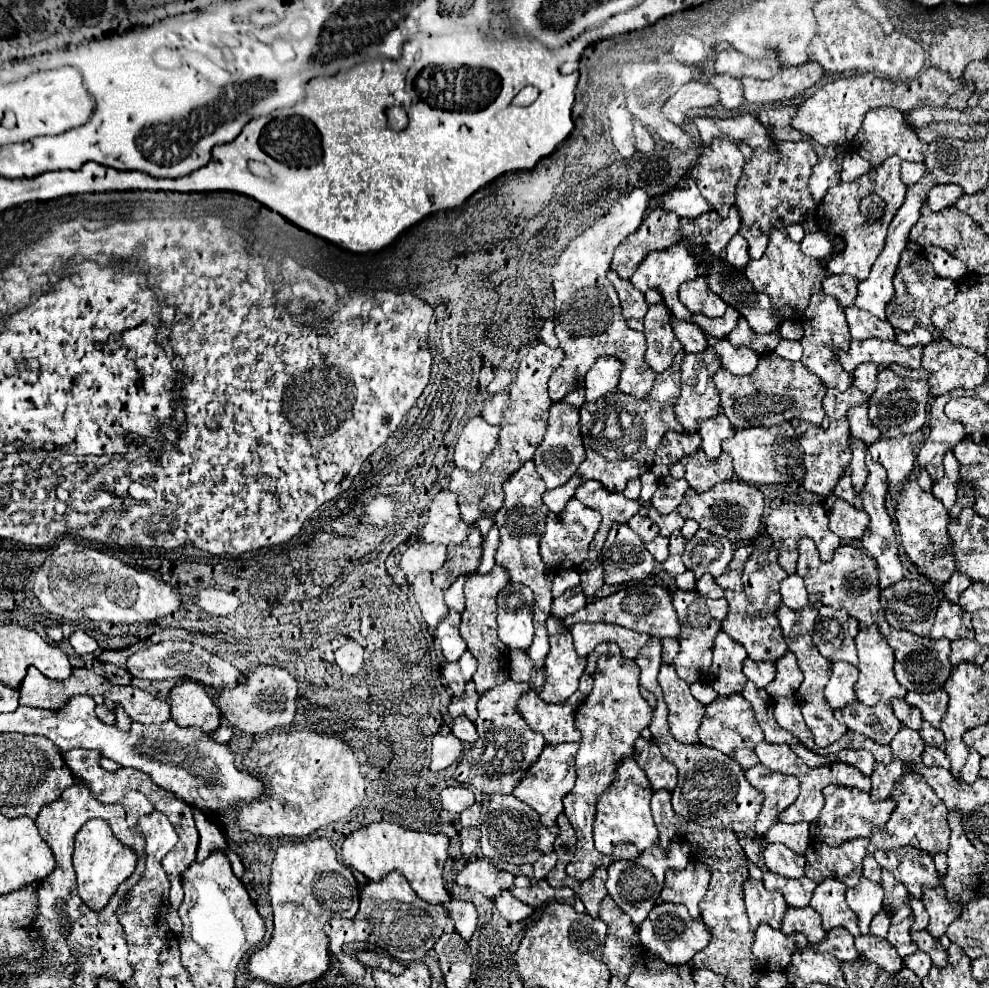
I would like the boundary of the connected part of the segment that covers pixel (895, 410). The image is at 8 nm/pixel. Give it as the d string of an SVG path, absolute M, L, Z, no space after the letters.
M883 368L877 374L877 390L869 400L869 418L881 430L883 438L893 438L893 436L899 436L899 434L917 432L925 424L927 396L929 396L927 380L899 378L889 368Z

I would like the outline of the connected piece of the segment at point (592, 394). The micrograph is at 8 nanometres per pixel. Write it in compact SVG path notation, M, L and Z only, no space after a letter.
M613 356L599 358L585 376L585 398L587 402L595 402L597 398L611 392L611 388L617 388L619 382L621 364Z

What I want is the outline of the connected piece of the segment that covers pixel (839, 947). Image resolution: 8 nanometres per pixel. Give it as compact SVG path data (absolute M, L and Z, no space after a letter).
M845 928L829 930L827 938L823 942L815 944L813 950L821 952L821 954L833 954L841 962L851 962L859 956L855 950L855 944L853 944L853 936Z

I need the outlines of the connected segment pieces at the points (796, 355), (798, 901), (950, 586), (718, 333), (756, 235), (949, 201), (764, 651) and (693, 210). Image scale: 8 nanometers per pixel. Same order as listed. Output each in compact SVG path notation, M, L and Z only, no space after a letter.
M783 338L779 342L779 346L775 348L775 354L777 356L783 356L783 358L787 358L791 362L799 362L801 360L801 354L803 354L803 348L801 348L799 342L791 342L791 340L785 340Z
M765 872L763 874L763 884L767 890L779 890L785 896L785 902L793 908L805 908L809 906L809 900L813 896L815 890L815 882L809 880L807 876L801 878L785 878L773 872Z
M955 572L955 574L947 580L947 584L943 586L945 598L947 598L949 602L957 604L957 602L959 602L959 596L961 596L969 586L971 586L971 580L967 580L967 576L959 576L959 572Z
M727 308L727 312L721 318L693 318L693 324L697 324L709 336L723 338L727 336L727 332L735 328L737 320L739 320L739 314L733 308Z
M741 226L739 232L741 232L741 234L747 238L747 242L749 242L749 258L751 258L751 260L759 260L759 258L763 256L765 248L767 248L769 238L767 238L759 228L745 228L745 226Z
M941 184L931 188L929 198L927 198L927 206L933 212L939 212L943 208L949 208L957 202L957 198L963 194L963 188L959 188L957 184Z
M755 550L743 570L743 592L725 592L729 600L729 614L723 620L723 632L729 634L733 640L741 642L747 650L751 660L767 660L775 662L787 652L785 638L781 636L781 626L775 616L777 606L781 604L779 596L779 582L787 576L787 572L777 562L777 550L771 552Z
M691 182L689 188L675 188L667 192L665 196L661 196L661 202L651 204L651 208L655 206L661 206L663 210L671 210L679 216L689 216L689 218L697 218L713 210L713 206L701 196L695 182Z

